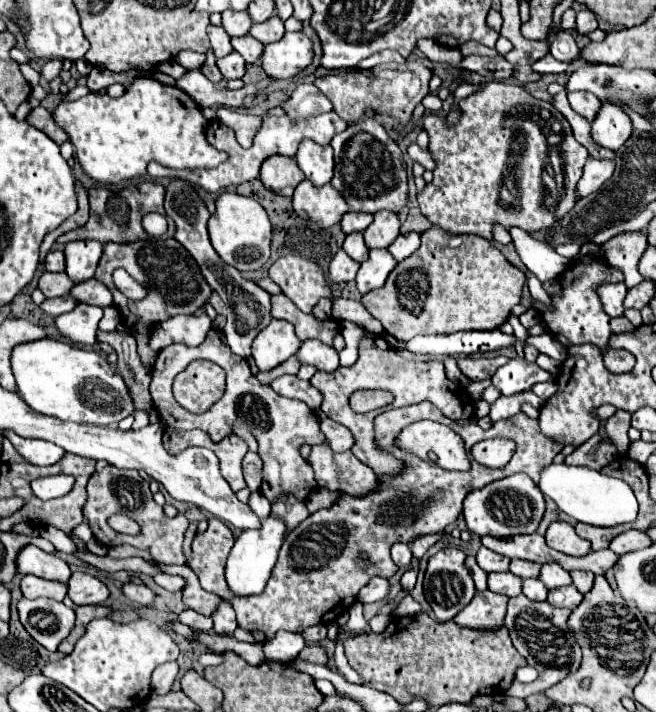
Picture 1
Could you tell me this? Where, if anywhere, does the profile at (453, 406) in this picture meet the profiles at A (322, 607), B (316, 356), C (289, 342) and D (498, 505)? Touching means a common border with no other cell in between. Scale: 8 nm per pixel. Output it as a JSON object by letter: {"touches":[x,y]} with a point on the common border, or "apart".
{"A":{"touches":[396,408]},"B":{"touches":[327,371]},"C":"apart","D":"apart"}

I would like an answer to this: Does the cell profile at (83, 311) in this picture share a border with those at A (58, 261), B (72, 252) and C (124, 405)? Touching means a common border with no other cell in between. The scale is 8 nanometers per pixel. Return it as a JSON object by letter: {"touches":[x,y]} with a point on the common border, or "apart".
{"A":"apart","B":"apart","C":{"touches":[73,343]}}

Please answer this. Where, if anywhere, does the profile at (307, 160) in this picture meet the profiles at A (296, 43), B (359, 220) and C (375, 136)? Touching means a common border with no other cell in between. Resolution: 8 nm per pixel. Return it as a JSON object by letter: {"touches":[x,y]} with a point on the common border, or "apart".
{"A":"apart","B":"apart","C":{"touches":[334,163]}}

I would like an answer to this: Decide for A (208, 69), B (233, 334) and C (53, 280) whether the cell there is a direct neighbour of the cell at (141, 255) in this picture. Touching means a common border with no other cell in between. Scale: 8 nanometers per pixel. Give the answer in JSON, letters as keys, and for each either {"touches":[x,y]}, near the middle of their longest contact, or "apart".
{"A":"apart","B":{"touches":[195,262]},"C":"apart"}

